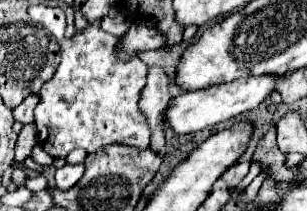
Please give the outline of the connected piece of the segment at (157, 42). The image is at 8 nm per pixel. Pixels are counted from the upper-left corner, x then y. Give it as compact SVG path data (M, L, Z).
M133 23L131 29L127 31L127 35L121 39L121 43L125 43L125 47L121 47L121 57L129 59L129 55L135 55L139 51L165 47L167 37L161 35L159 29L155 29L155 27L145 27L145 25Z

